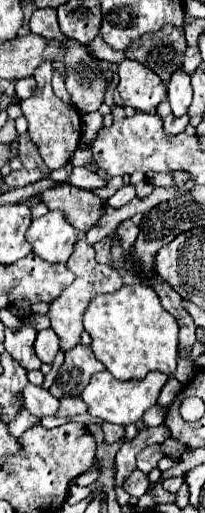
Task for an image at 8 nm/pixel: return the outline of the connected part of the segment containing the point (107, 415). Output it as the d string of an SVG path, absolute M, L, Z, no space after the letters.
M100 371L100 373L94 373L94 377L86 385L86 389L80 393L80 397L88 405L90 415L108 423L128 425L128 423L140 421L144 411L148 411L158 401L158 395L166 381L168 381L168 375L160 371L148 373L144 379L130 379L130 381L118 381L108 371Z

